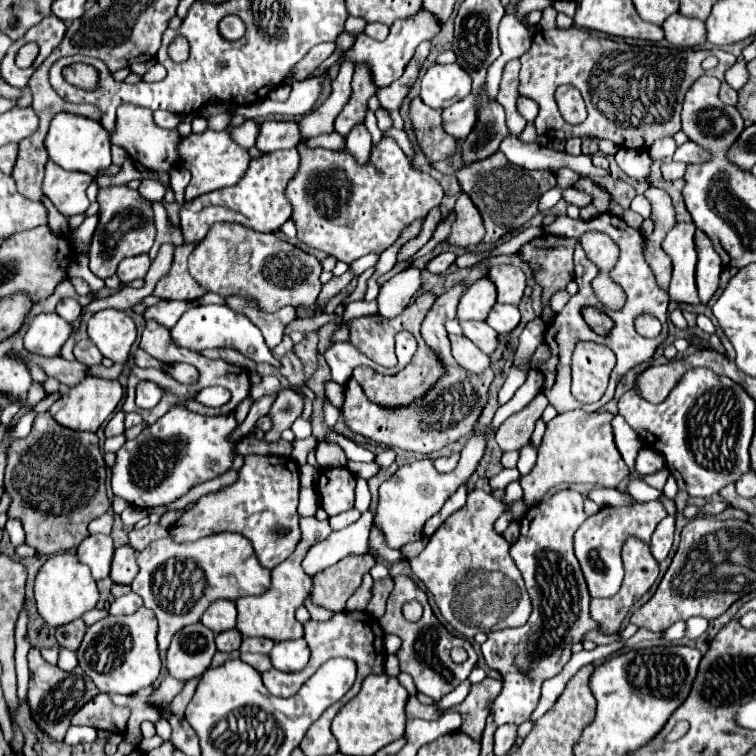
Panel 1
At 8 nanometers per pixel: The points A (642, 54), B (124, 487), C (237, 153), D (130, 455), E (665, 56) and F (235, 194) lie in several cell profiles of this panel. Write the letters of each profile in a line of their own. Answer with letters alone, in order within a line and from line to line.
A E
B D
C
F

